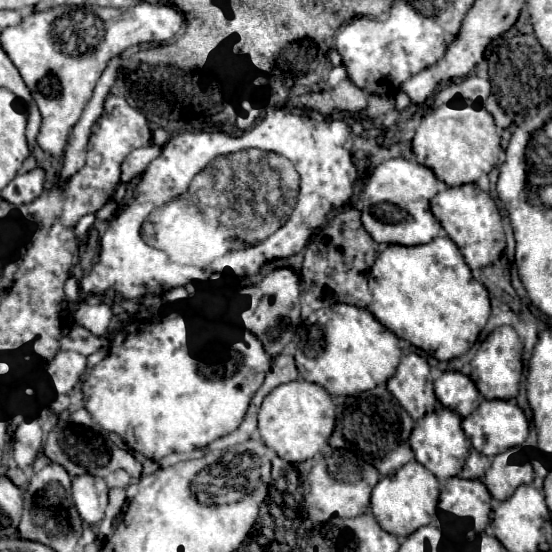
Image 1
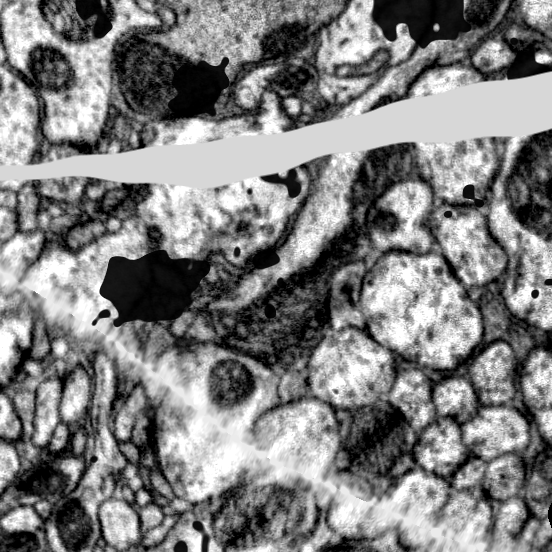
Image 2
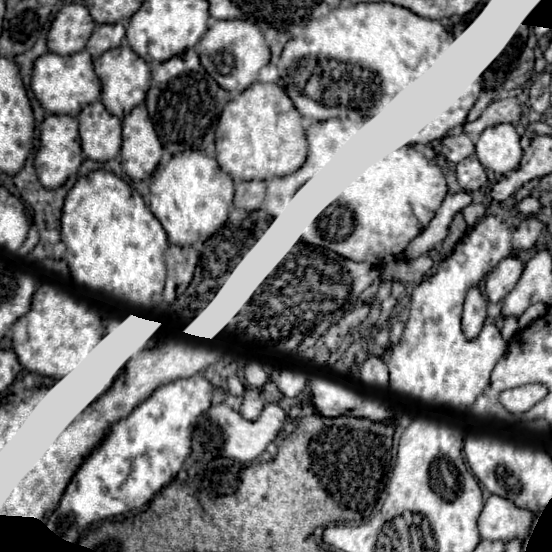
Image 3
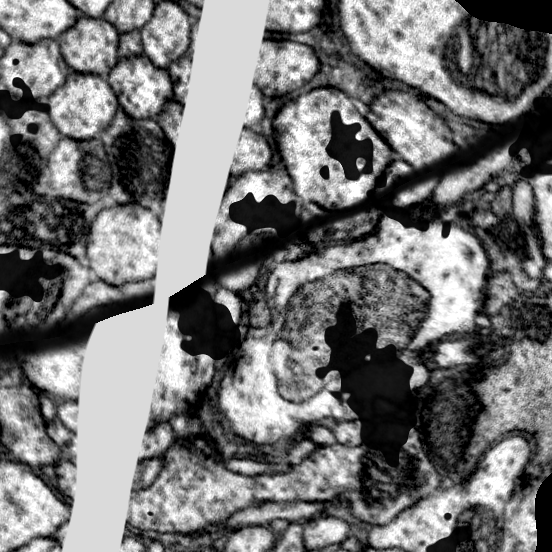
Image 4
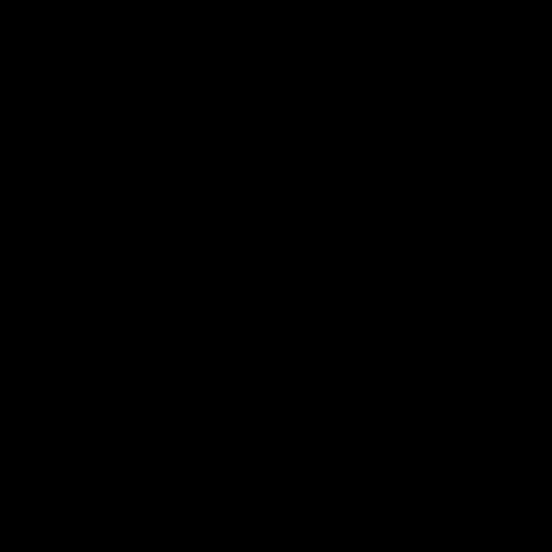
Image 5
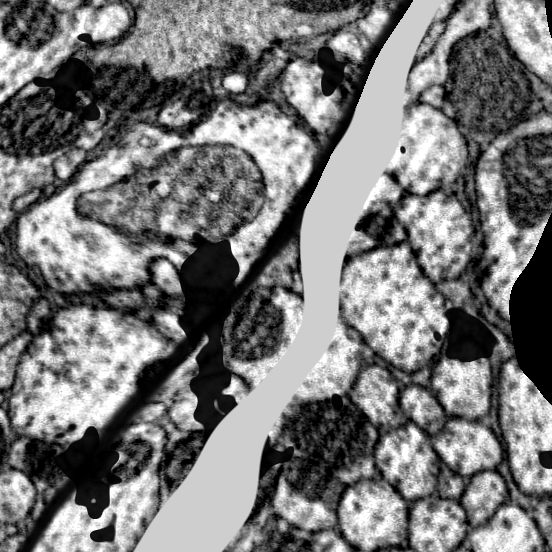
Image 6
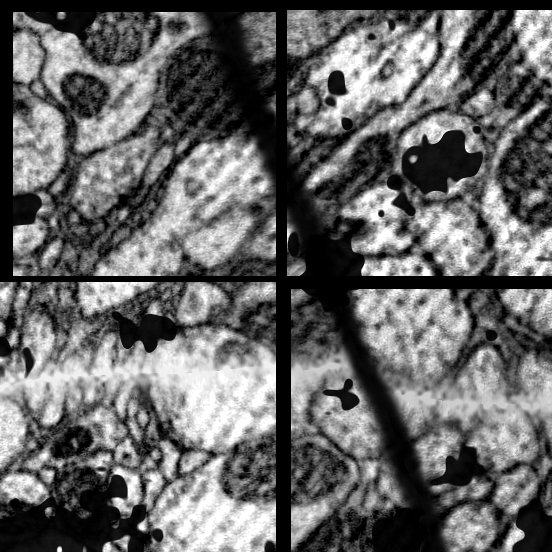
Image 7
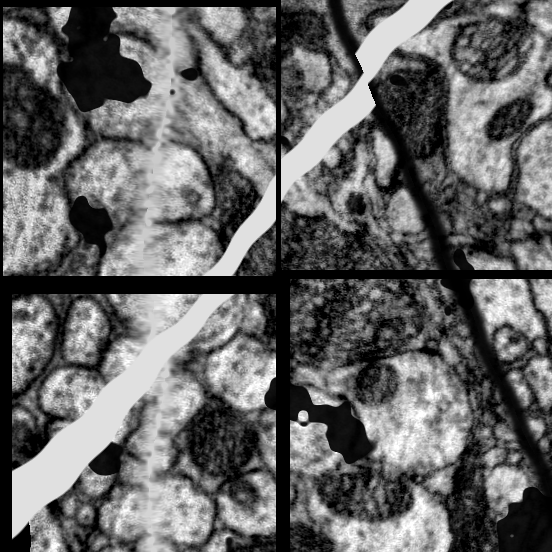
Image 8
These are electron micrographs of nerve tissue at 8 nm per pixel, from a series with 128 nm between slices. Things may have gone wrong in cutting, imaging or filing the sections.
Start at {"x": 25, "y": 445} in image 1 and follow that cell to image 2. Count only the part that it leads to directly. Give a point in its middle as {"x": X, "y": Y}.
{"x": 48, "y": 398}

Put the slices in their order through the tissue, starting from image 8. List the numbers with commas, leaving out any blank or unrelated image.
8, 3, 2, 7, 1, 4, 6

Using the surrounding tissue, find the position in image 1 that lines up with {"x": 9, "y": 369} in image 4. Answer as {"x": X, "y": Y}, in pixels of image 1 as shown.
{"x": 80, "y": 438}

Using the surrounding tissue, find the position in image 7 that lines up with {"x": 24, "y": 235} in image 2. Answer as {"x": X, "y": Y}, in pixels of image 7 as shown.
{"x": 53, "y": 241}

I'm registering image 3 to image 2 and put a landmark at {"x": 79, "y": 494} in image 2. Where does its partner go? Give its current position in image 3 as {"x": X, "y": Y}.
{"x": 537, "y": 177}

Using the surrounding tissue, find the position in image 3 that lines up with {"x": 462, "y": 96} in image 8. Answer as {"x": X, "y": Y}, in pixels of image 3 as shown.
{"x": 393, "y": 491}

